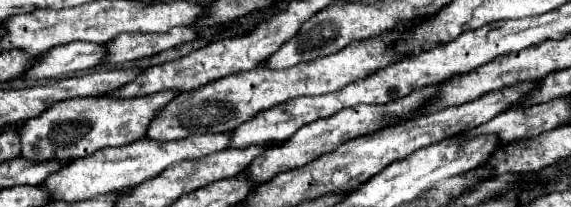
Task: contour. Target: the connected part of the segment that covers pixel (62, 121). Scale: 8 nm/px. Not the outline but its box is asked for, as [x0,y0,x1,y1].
[18,93,176,161]

